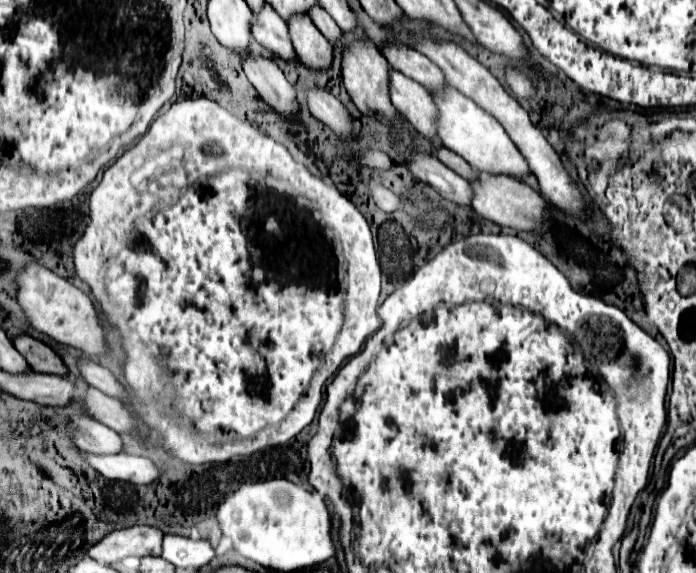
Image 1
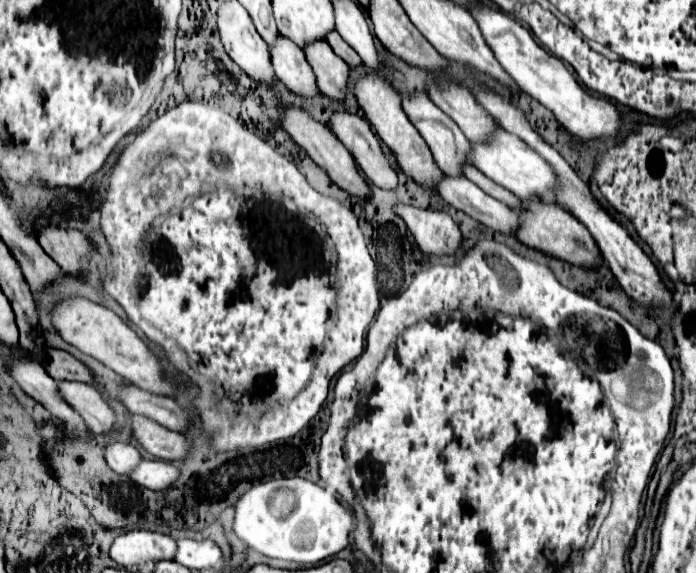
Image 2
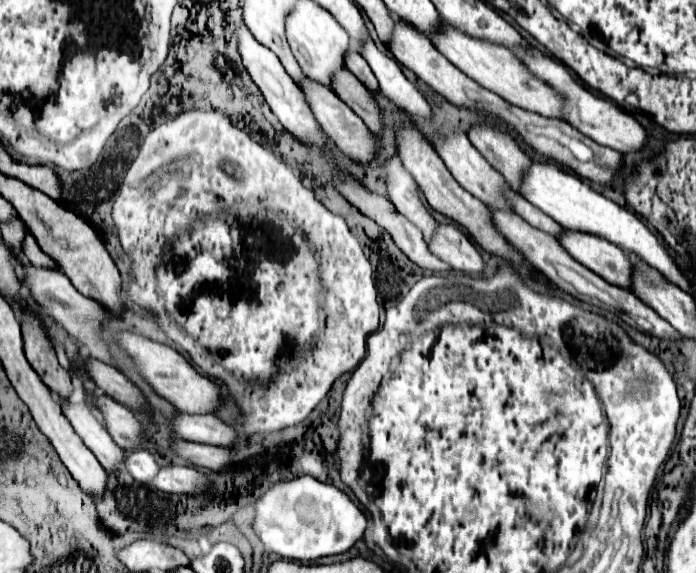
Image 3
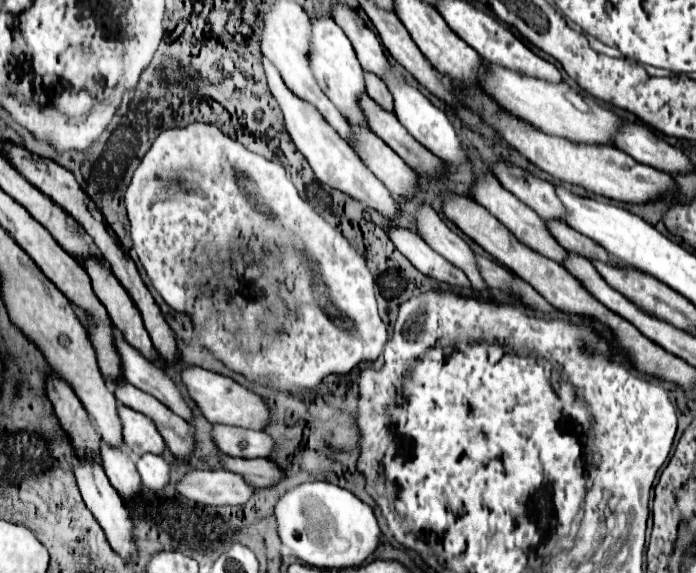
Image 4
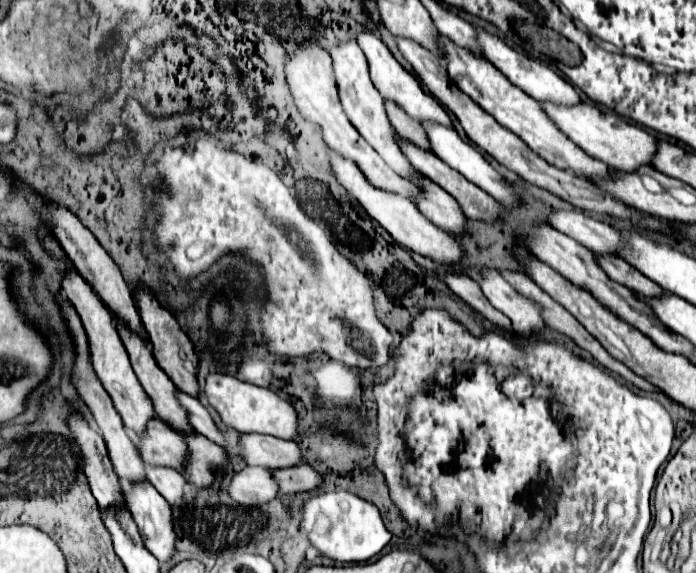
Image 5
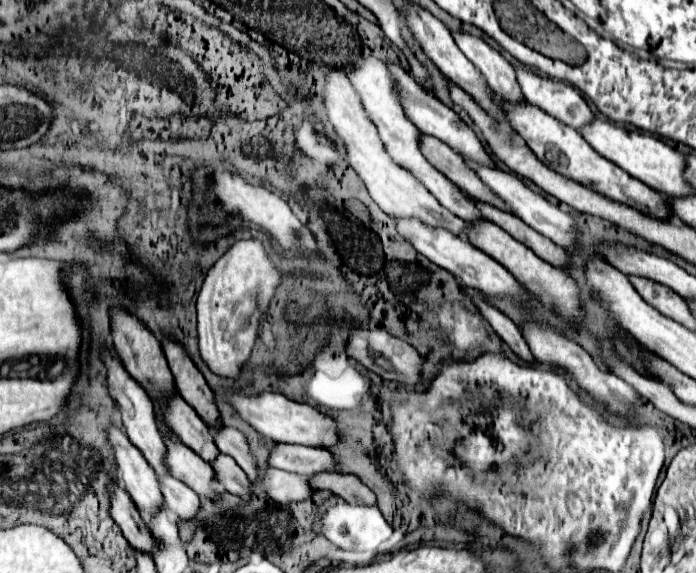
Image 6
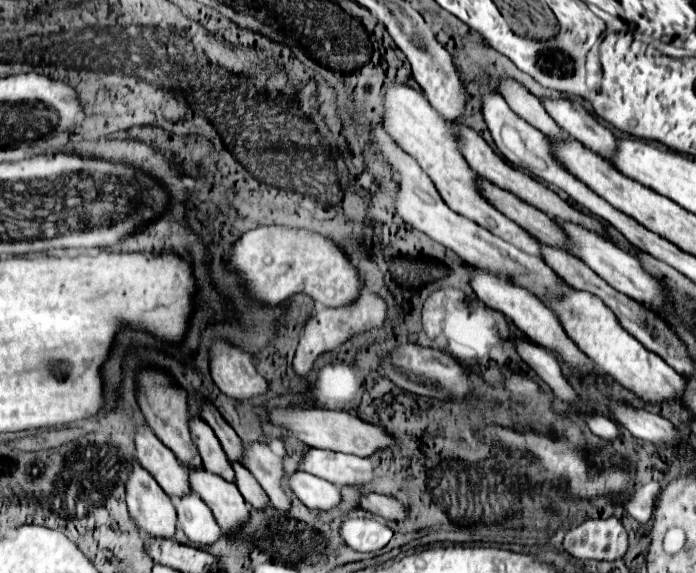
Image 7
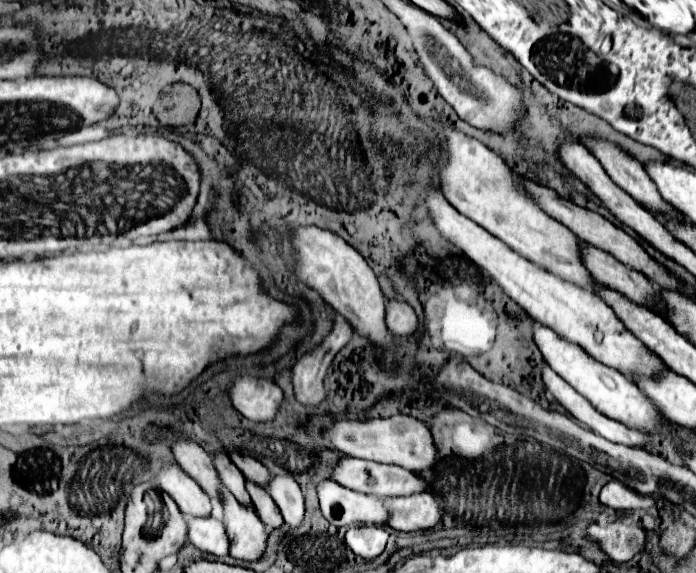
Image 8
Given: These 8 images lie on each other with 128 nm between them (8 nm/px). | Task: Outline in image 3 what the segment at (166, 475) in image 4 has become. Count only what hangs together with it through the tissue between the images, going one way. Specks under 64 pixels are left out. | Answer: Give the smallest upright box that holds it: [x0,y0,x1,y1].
[126,450,160,484]

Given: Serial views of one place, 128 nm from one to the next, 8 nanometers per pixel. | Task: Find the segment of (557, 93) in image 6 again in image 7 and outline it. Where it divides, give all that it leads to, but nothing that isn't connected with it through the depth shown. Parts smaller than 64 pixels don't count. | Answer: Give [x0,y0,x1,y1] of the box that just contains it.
[542,100,618,166]

